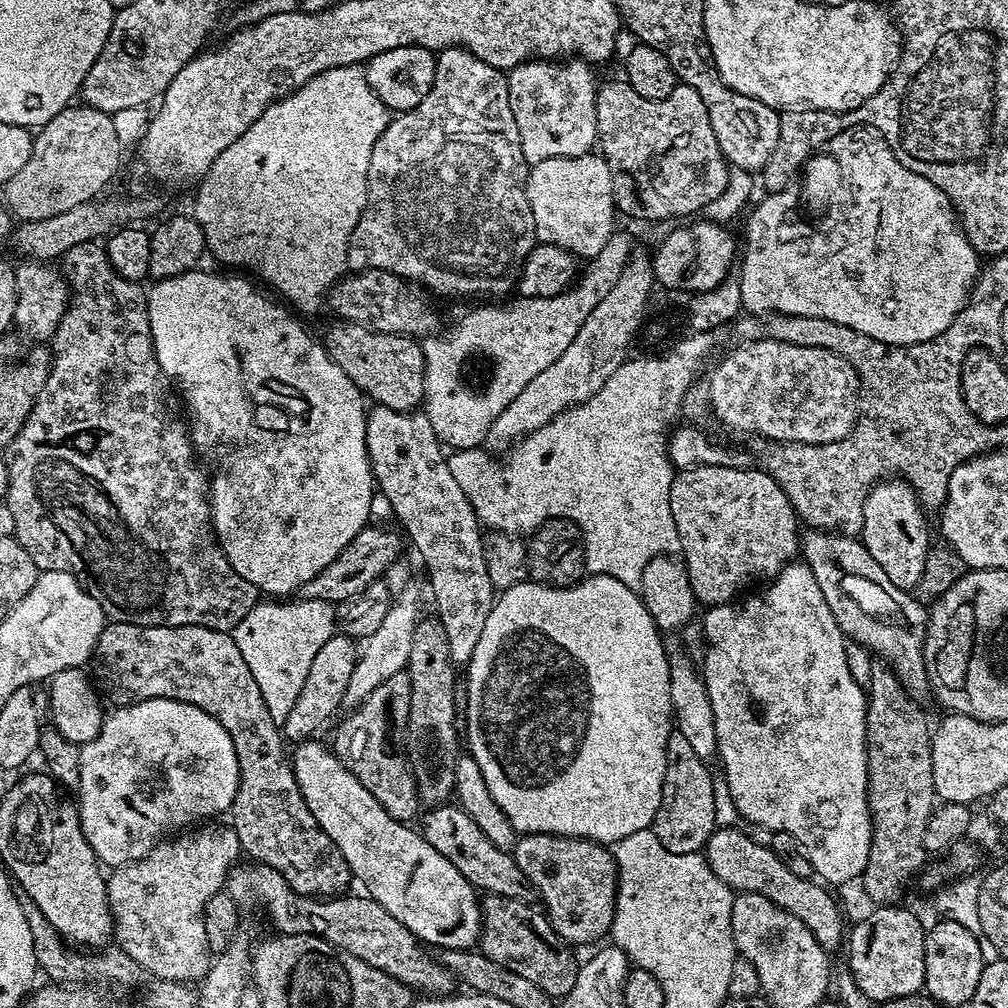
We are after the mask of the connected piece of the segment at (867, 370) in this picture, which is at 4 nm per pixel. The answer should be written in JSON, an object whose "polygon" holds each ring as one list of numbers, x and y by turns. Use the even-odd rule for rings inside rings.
{"polygon":[[964,308,942,334,921,344,887,344,832,320,803,319,805,334,802,343,825,348,848,360,860,379,862,393,856,424,845,439,826,444,780,445,780,462,790,464,780,464,782,470,775,475,777,484,790,503,804,502,804,516,810,516,807,527,815,529,818,524,828,524,828,532,857,537,862,528,866,498,875,484,899,474,907,480,919,499,924,496,924,488,920,488,920,484,932,484,932,488,936,488,936,484,944,484,944,480,950,482,950,476,954,474,952,452,964,452,964,456,972,460,976,455,968,452,968,448,983,448,985,452,1000,448,996,442,1000,436,996,436,994,429,987,431,985,421,976,416,964,401,960,367,972,348,996,350,1001,347,1001,318,1000,308]]}

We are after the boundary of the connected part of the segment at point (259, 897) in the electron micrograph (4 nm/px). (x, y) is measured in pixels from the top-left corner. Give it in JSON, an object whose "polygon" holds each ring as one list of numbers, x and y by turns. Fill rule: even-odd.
{"polygon":[[255,862,237,863,228,874,226,891,241,909,264,908,269,922,276,927,273,929,277,933,286,936,317,936,322,938,326,942,330,942,338,950,342,950,346,954,354,954,354,958,362,958,362,962,374,966,374,970,382,970,382,974,390,974,392,978,398,978,398,982,402,982,406,987,428,998,450,996,457,991,458,981,452,975,452,971,435,955,431,956,428,953,431,951,425,947,413,932,406,930,406,926,402,926,402,922,398,922,398,918,394,918,394,914,390,914,380,903,367,894,359,894,360,896,345,894,331,898,299,896,288,885,286,878,282,878,282,874,278,874,278,870]]}

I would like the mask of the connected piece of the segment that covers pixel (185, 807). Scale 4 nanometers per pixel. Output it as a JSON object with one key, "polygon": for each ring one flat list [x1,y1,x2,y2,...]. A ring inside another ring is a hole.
{"polygon":[[154,698,143,700,137,704,125,704,111,709,104,718,104,724,98,730,98,734,92,741,83,745,80,749,80,786,78,789,78,811,80,813,80,825,86,842,94,850,96,859,104,866,119,866,129,864,135,860,141,860,147,856,149,850,156,847,161,840,179,833,189,827,188,820,200,822,203,816,216,816,219,812,227,813,234,802,234,794,238,790,240,781,240,767,238,766,238,754,234,754,234,742,230,734,226,734,217,720,210,718,206,710,198,710,198,706,190,706,186,702,167,700,166,698]]}

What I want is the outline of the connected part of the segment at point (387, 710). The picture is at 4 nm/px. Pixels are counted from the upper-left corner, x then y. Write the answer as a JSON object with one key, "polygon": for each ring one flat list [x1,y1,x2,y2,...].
{"polygon":[[407,671,394,674,394,678,386,678,374,694,370,694,356,709,347,713,348,717,336,728,336,748,334,754,378,798,378,802,390,814,390,818,412,822,421,811,420,795,416,789,416,779,407,759,392,745,392,724,403,725,410,710,410,678]]}

